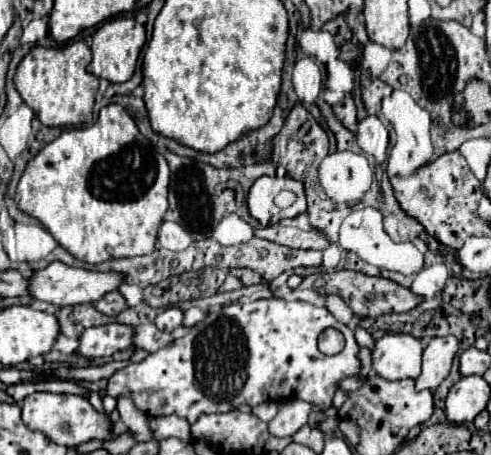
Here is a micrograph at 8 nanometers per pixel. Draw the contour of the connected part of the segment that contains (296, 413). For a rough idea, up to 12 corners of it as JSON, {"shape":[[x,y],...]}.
{"shape":[[292,399],[268,423],[274,437],[292,437],[308,423],[312,405]]}

